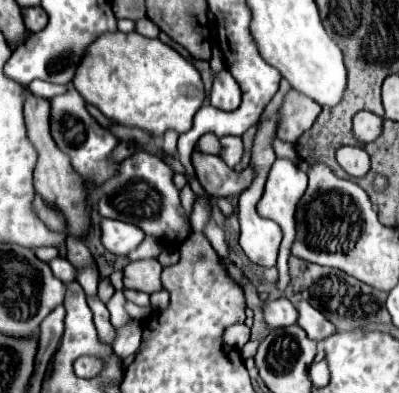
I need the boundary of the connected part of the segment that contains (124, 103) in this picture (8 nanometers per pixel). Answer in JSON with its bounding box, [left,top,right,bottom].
[73,32,205,138]

